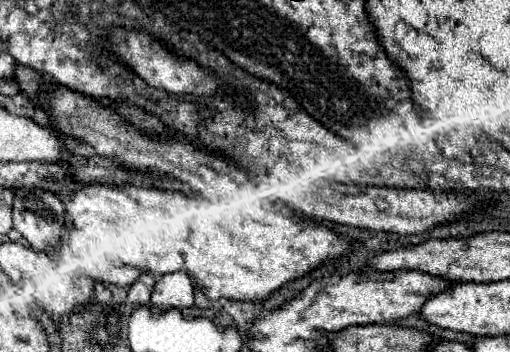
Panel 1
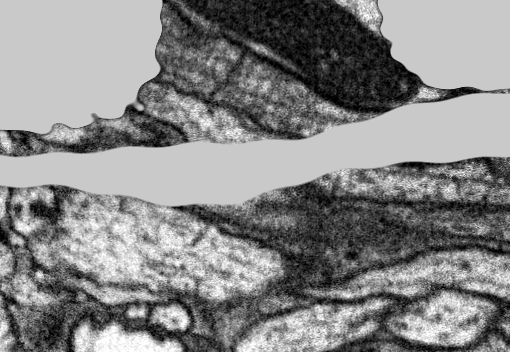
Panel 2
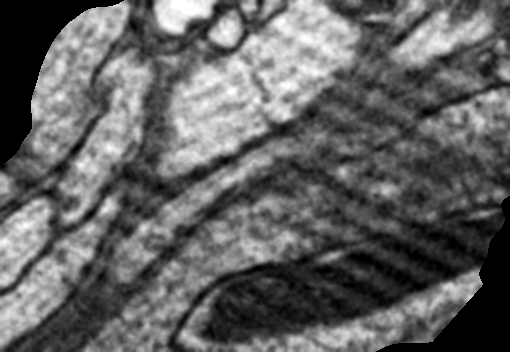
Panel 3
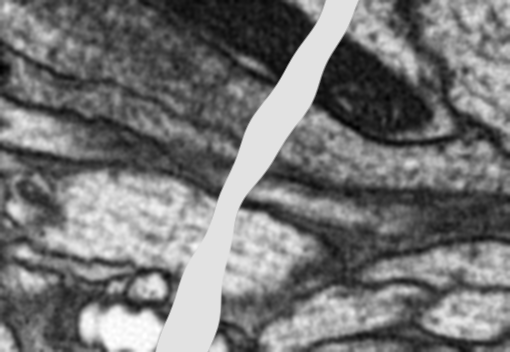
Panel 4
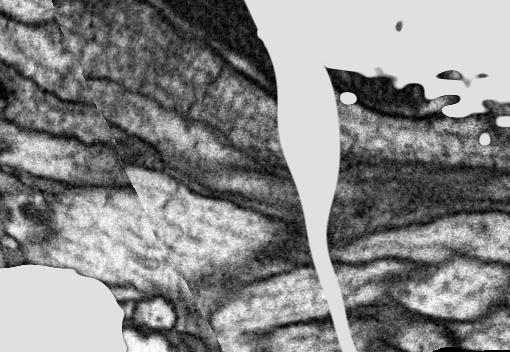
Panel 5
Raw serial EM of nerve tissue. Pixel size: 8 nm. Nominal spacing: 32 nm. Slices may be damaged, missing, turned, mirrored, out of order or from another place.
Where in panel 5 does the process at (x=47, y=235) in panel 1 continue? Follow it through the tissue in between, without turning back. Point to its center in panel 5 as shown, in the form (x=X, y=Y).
(x=25, y=213)

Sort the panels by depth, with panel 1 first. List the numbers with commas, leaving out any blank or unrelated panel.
1, 3, 4, 5, 2

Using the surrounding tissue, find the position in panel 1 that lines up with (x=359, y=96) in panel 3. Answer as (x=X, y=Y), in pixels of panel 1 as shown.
(x=116, y=156)

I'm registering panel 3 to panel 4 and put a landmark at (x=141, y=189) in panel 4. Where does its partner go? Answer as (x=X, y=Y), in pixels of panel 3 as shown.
(x=312, y=86)

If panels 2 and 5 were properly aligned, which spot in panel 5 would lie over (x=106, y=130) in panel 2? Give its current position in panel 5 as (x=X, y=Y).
(x=93, y=168)

